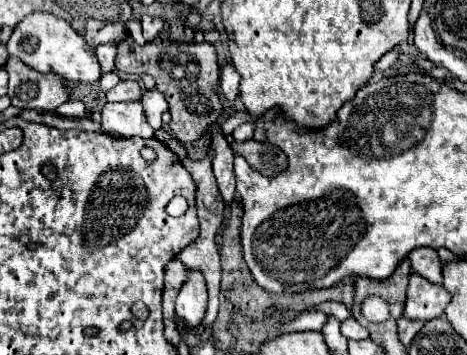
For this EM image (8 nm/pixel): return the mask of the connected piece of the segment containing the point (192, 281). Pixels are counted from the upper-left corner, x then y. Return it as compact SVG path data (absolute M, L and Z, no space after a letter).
M190 271L188 281L176 297L176 315L184 319L188 327L200 327L208 307L208 293L204 285L204 277L198 271Z

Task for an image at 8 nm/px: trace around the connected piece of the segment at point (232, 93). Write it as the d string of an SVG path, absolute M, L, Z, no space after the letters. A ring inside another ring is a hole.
M222 65L220 89L228 101L234 101L238 97L238 85L240 85L240 73L236 73L234 65Z

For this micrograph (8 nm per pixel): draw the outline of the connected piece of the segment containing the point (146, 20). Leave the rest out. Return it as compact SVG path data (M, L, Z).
M144 15L144 17L142 17L144 39L146 39L146 41L150 41L150 39L158 37L158 35L160 35L160 31L162 31L162 25L164 25L164 21L162 21L160 17L150 17L150 15Z

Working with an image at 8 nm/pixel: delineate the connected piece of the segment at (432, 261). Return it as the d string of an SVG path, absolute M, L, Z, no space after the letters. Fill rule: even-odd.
M418 247L416 251L412 251L410 255L412 261L412 271L426 277L432 283L442 283L442 263L438 259L436 249L430 247Z

